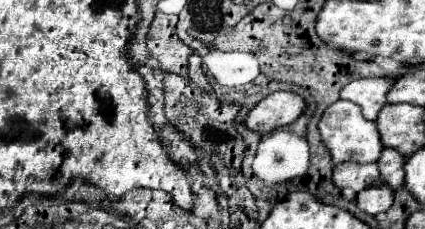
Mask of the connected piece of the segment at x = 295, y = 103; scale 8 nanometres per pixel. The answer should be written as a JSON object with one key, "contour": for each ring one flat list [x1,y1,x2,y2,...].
{"contour":[[276,91,264,97,246,117,246,125,258,133,270,133,294,123,306,111,306,101,292,91]]}

